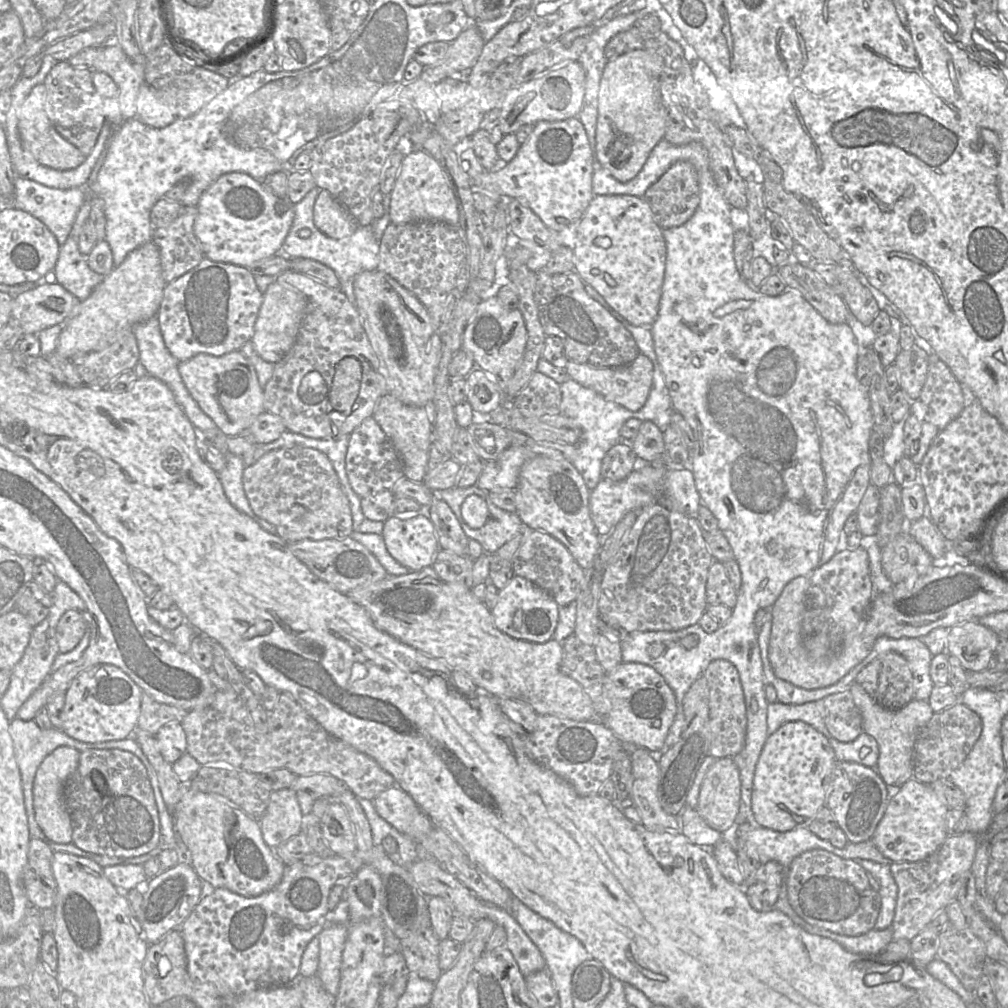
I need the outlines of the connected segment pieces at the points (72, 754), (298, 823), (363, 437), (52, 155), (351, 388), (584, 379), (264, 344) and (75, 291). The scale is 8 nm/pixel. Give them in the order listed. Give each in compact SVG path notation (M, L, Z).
M57 747L42 761L34 778L33 806L36 822L49 840L60 844L72 843L72 826L64 803L63 789L66 780L78 766L80 753L72 747Z
M291 788L272 791L259 825L264 842L272 849L302 831L304 815Z
M373 416L364 420L349 435L345 469L351 488L360 498L379 491L391 491L399 480L405 478L403 462L399 453Z
M43 83L32 88L19 110L19 133L24 149L45 167L66 171L77 168L86 157L54 128L45 112L46 87Z
M354 357L343 358L335 367L329 395L334 411L344 413L351 410L359 393L362 370Z
M643 355L622 368L592 368L584 364L569 361L566 366L569 377L584 387L591 388L606 400L612 401L629 411L640 410L646 403L653 383L653 363Z
M275 280L263 294L263 301L254 326L251 339L255 352L265 361L278 363L294 345L307 311L307 298L293 287L287 287Z
M90 199L85 200L77 212L72 229L60 247L59 256L53 271L52 280L62 285L79 301L85 300L104 276L90 269L86 257L78 248L79 236L83 224L90 213Z

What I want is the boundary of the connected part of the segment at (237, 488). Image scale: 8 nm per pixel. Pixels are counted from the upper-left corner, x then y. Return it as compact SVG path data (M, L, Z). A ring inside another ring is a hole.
M229 452L225 453L225 457L226 465L218 473L225 496L235 508L252 518L262 529L276 534L275 526L258 517L250 507L242 482L243 471L245 469L243 457Z

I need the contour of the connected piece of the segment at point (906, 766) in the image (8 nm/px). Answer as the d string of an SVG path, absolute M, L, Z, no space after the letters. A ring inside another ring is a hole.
M857 682L852 683L849 690L862 717L863 732L877 741L879 758L876 771L886 785L900 788L913 778L913 756L918 732L929 722L934 712L928 702L921 700L912 700L897 710L886 709L878 704Z

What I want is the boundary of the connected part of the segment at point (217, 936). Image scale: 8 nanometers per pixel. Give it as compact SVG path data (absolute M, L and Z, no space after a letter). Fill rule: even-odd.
M358 851L351 856L330 854L320 857L312 853L285 865L280 882L259 896L244 897L225 888L207 890L178 928L184 940L189 976L195 982L214 985L224 1000L293 983L300 976L301 958L306 946L326 926L327 902L332 887L336 883L346 886L348 879L363 866Z

